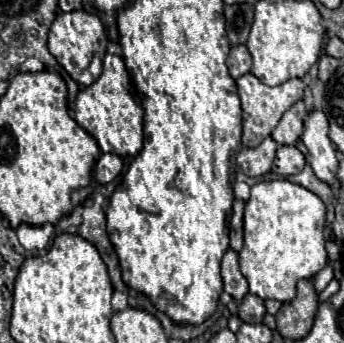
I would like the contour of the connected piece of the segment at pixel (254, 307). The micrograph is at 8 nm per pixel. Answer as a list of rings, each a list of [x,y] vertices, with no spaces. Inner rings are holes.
[[[247,294],[239,306],[239,318],[247,324],[259,324],[265,316],[265,304],[259,296]]]

